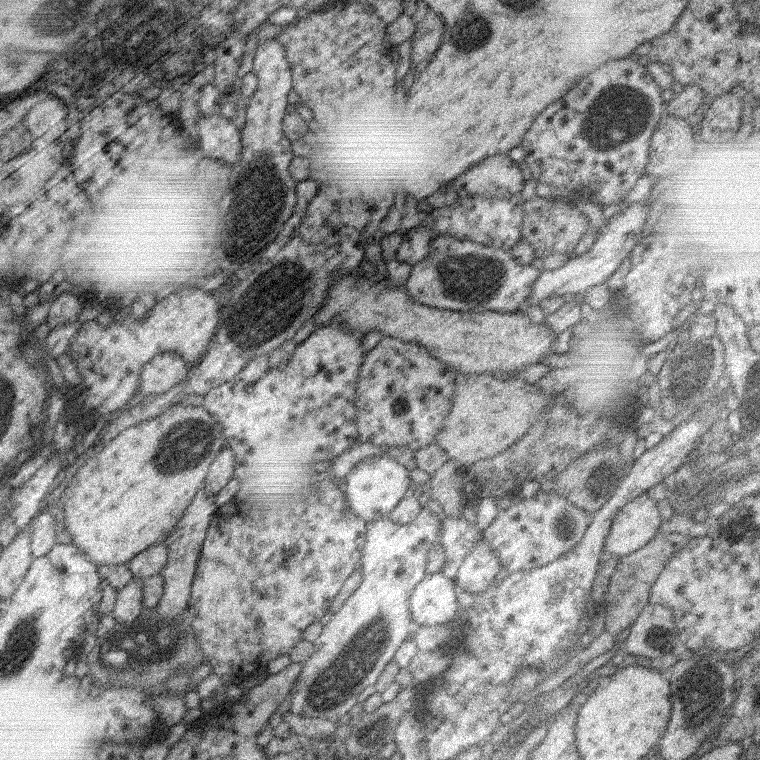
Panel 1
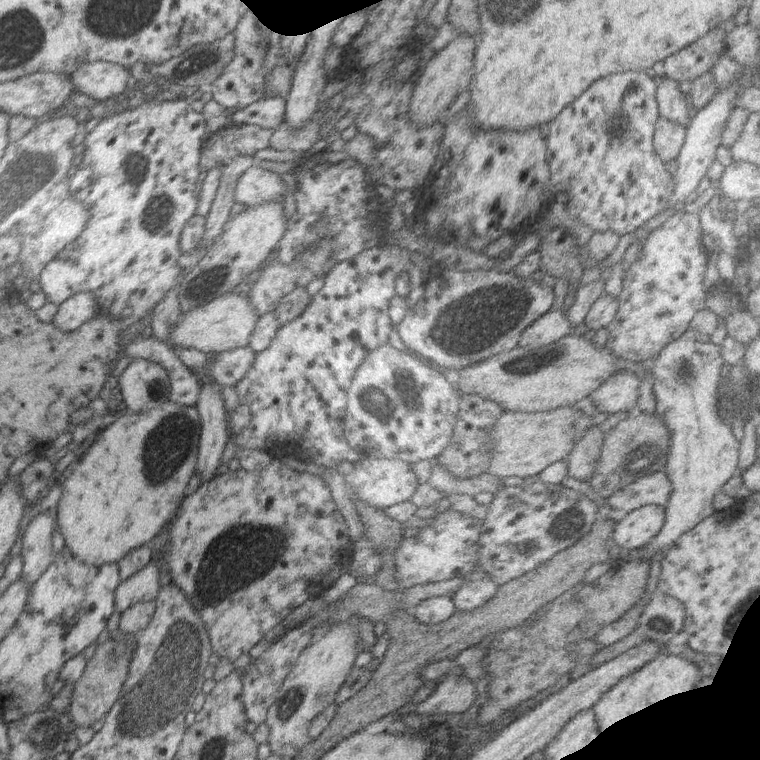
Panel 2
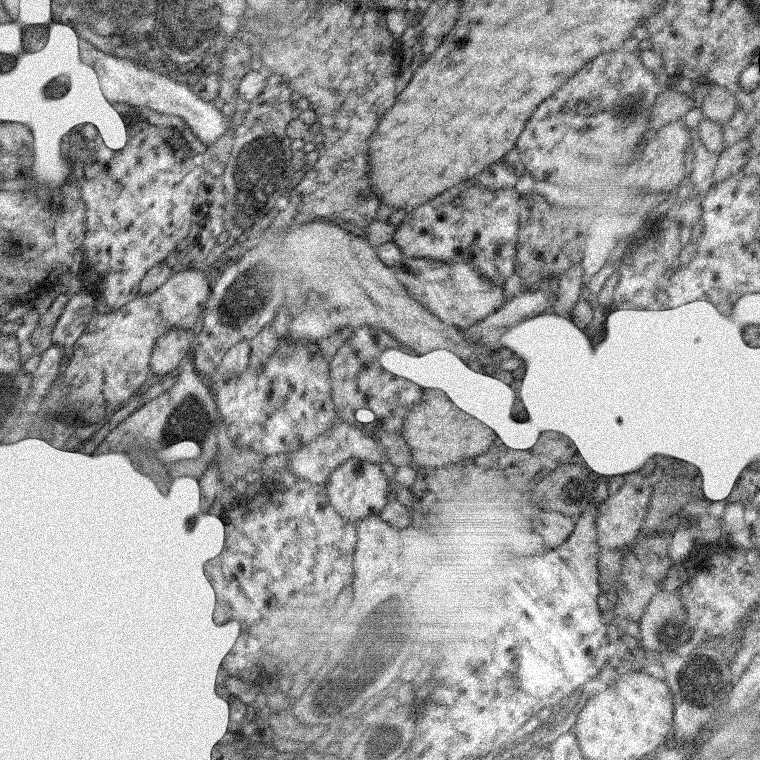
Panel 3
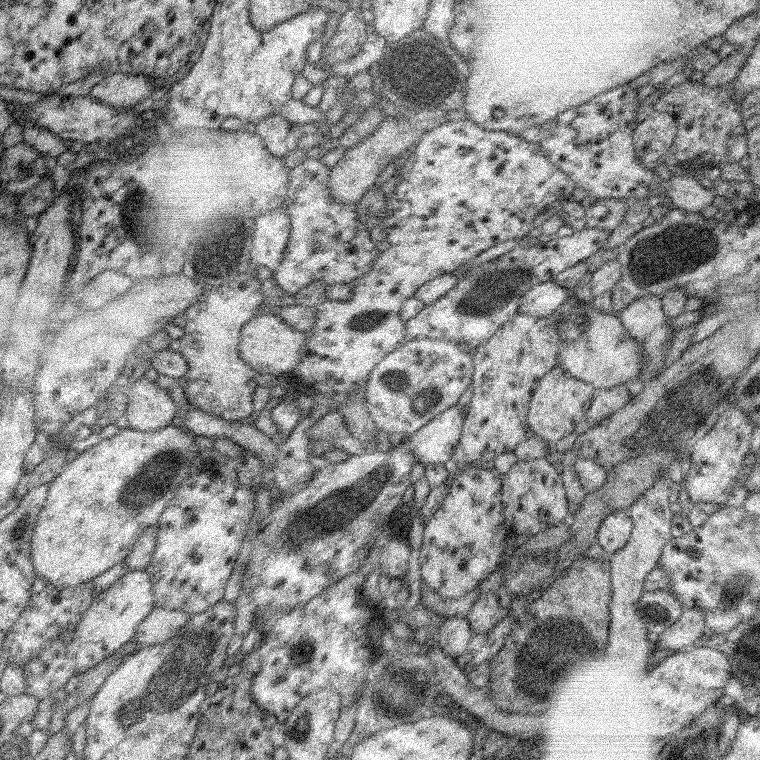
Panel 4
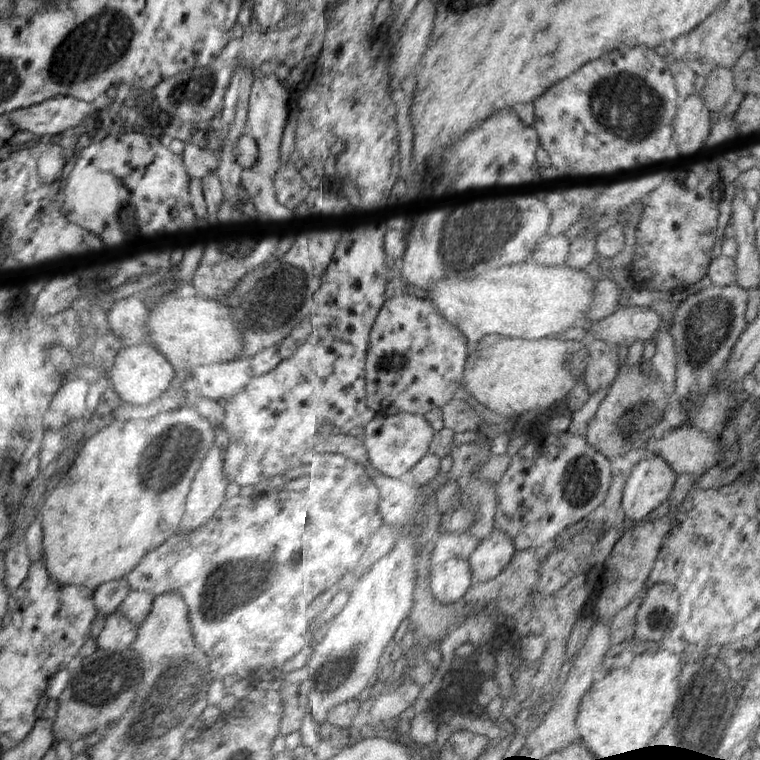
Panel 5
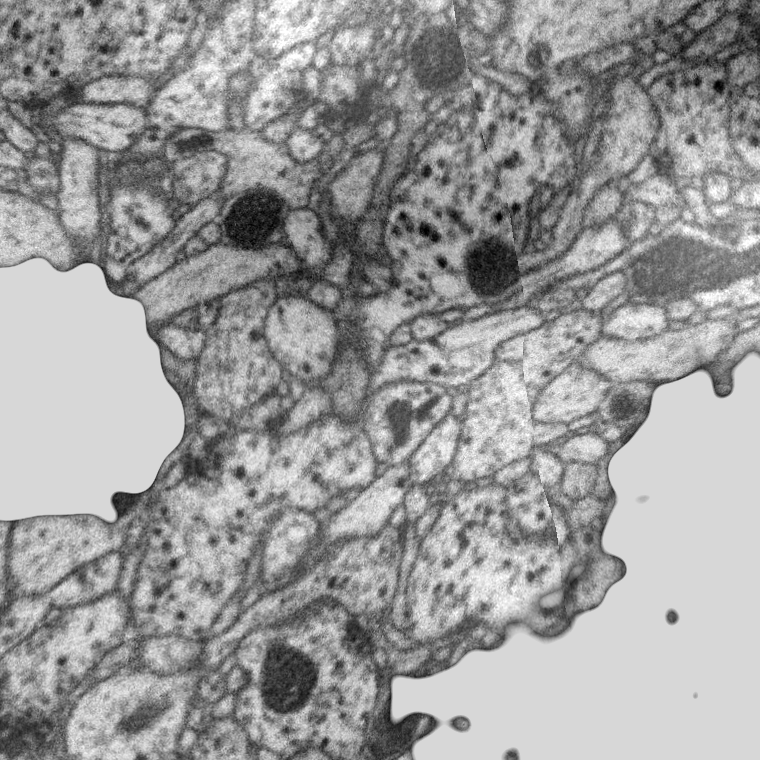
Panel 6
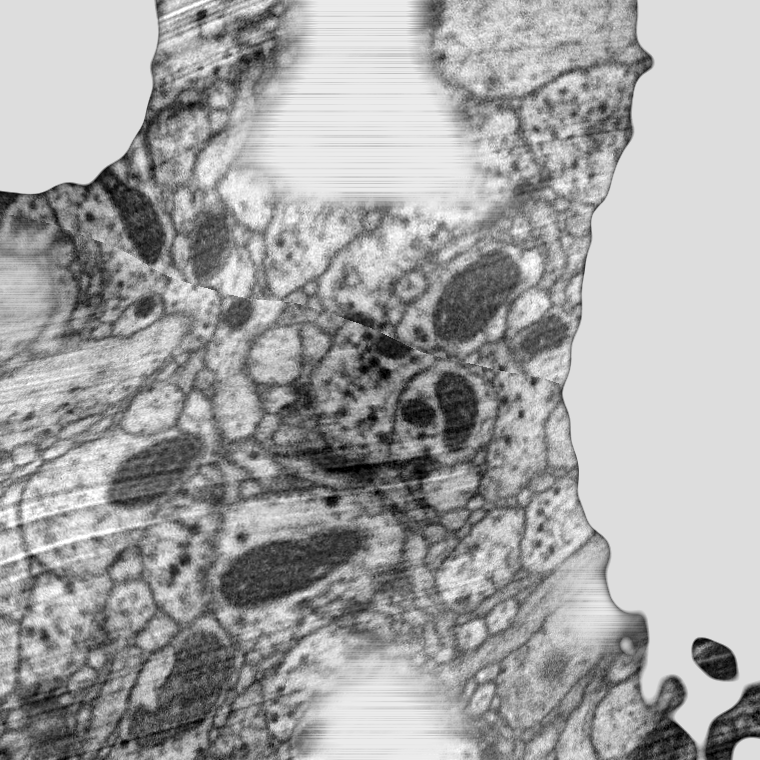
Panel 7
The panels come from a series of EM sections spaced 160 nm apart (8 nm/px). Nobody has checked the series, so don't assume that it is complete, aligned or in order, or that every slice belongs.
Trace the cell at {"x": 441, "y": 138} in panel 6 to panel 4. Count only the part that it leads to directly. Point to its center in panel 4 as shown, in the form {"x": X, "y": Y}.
{"x": 477, "y": 188}

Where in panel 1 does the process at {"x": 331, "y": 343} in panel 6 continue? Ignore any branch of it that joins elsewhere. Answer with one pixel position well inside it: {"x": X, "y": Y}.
{"x": 110, "y": 360}

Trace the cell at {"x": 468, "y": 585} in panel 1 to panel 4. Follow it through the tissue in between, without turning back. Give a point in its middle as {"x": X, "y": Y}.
{"x": 486, "y": 612}

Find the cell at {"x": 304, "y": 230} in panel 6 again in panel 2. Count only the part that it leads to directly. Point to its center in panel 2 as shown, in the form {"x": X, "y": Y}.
{"x": 257, "y": 186}

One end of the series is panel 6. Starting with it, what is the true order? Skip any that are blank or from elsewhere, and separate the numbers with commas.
6, 4, 7, 2, 5, 1, 3

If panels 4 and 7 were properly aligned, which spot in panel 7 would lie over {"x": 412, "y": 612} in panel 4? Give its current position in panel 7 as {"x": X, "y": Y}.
{"x": 429, "y": 633}

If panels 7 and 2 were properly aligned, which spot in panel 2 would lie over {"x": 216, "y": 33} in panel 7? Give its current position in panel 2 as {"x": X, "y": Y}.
{"x": 281, "y": 70}

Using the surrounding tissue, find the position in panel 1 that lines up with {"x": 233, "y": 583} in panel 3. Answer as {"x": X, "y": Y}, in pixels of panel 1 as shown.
{"x": 231, "y": 579}

